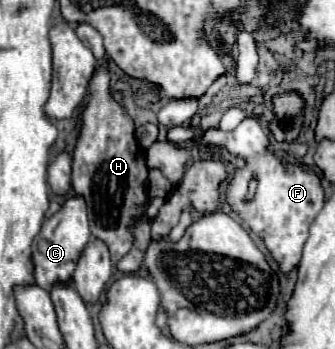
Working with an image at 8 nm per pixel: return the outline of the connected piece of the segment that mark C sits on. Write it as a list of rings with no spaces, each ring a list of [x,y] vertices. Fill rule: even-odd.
[[[68,196],[62,208],[42,224],[40,234],[34,238],[32,264],[34,264],[36,284],[50,290],[54,284],[70,282],[78,256],[88,240],[90,240],[90,232],[88,232],[88,218],[86,218],[86,202],[82,200],[82,196]]]

